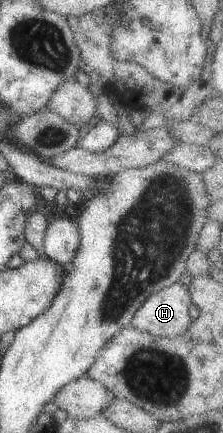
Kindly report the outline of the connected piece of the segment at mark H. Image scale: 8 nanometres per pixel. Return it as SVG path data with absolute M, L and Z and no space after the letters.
M176 282L149 296L135 312L135 317L131 320L130 326L153 337L174 338L181 336L192 324L188 314L191 305L192 301L188 286L181 282Z

